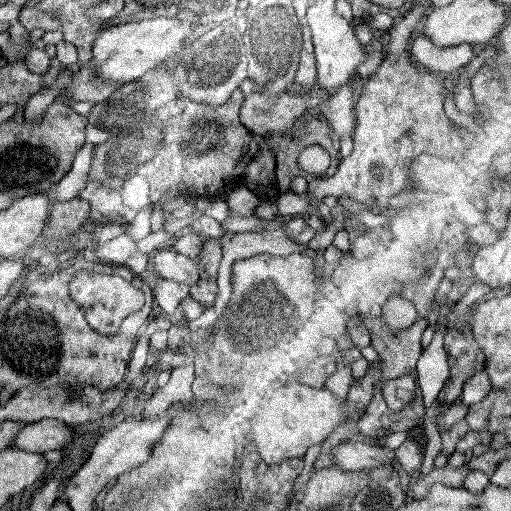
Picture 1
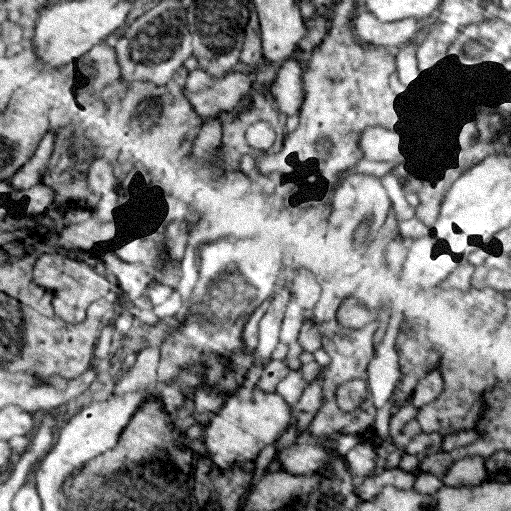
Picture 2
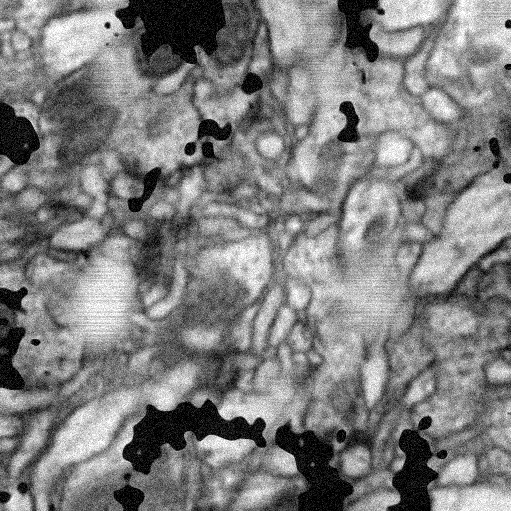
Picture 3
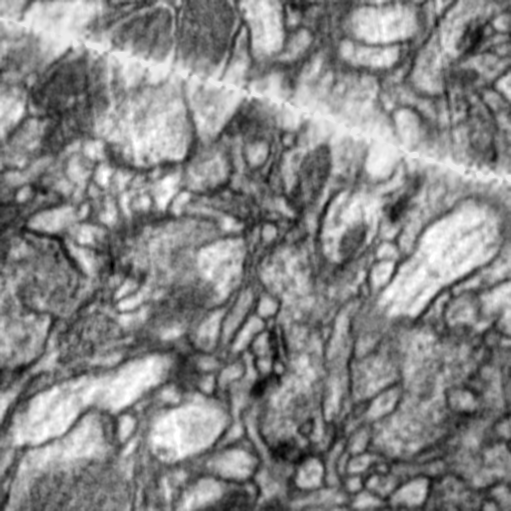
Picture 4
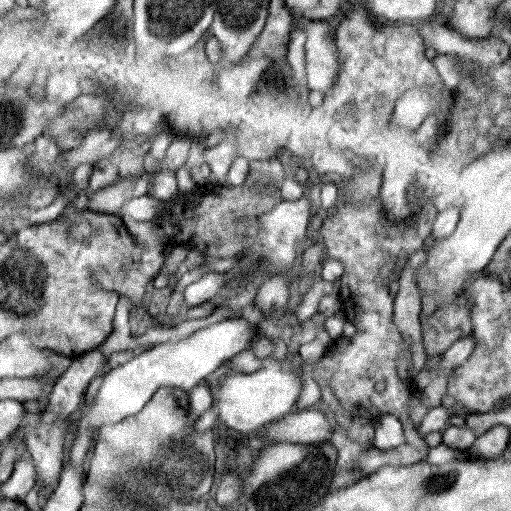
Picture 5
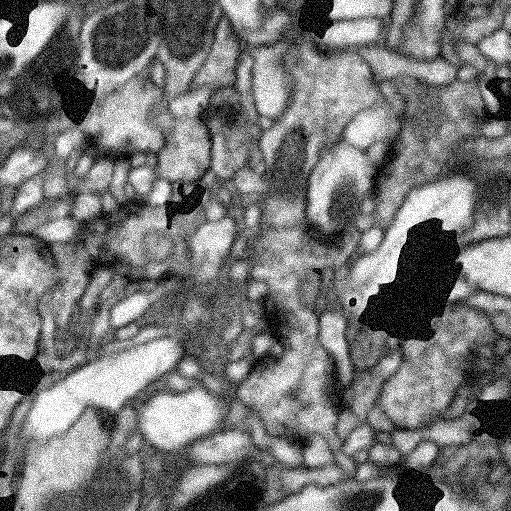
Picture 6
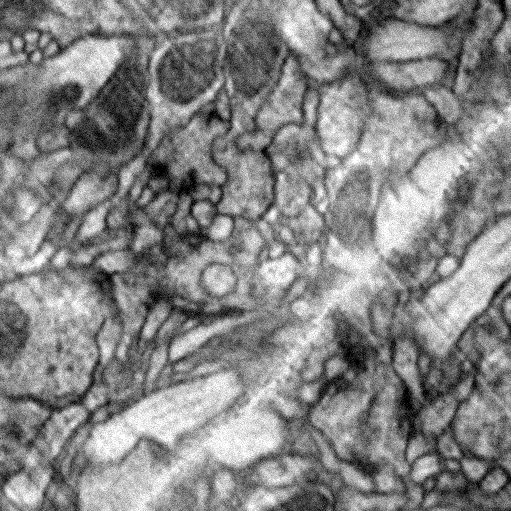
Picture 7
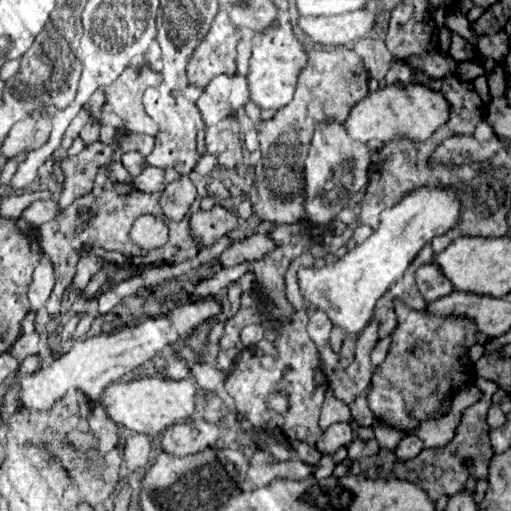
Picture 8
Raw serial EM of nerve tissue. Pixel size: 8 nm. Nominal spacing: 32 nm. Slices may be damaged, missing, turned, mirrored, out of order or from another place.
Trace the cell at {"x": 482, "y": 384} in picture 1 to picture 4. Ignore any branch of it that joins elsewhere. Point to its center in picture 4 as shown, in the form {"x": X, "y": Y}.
{"x": 384, "y": 404}

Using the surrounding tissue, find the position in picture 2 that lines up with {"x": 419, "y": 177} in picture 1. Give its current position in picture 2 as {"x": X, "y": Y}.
{"x": 363, "y": 150}

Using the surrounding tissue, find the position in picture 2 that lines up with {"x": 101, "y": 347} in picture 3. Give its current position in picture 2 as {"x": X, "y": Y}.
{"x": 110, "y": 346}

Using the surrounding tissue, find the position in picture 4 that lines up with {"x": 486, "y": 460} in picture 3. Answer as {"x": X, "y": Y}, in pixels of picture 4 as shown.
{"x": 438, "y": 486}

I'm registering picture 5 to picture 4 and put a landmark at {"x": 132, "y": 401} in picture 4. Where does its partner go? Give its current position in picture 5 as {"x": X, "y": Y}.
{"x": 204, "y": 372}

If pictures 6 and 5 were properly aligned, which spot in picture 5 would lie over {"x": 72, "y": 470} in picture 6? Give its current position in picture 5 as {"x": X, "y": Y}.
{"x": 145, "y": 449}

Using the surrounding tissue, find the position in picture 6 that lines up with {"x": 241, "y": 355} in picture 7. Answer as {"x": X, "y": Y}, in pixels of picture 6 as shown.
{"x": 182, "y": 320}

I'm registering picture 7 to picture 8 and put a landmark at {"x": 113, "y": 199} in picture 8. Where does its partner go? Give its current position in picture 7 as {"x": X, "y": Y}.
{"x": 182, "y": 248}

